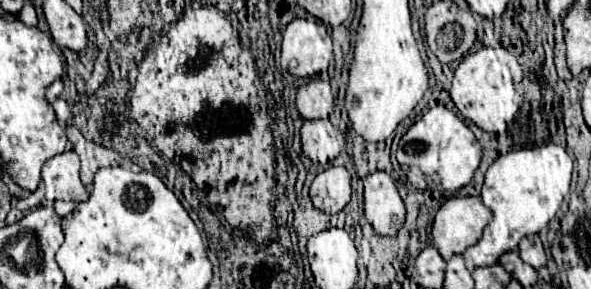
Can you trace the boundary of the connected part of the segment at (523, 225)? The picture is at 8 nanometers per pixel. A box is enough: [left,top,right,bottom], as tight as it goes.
[464,143,572,271]

